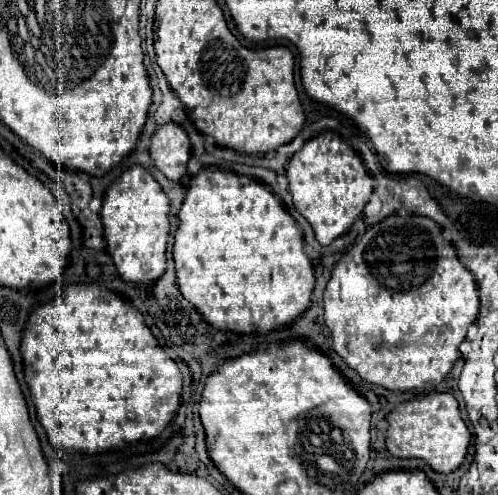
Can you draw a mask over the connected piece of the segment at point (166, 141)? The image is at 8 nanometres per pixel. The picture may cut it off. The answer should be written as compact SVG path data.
M179 123L159 125L151 137L149 155L167 179L181 181L187 175L187 161L191 157L191 143Z

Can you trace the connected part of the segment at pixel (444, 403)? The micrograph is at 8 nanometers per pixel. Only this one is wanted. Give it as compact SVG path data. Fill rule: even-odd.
M431 393L425 397L415 397L399 403L387 415L387 437L385 445L395 457L419 457L425 459L435 471L451 473L455 471L467 453L471 433L461 419L459 403L451 393Z

